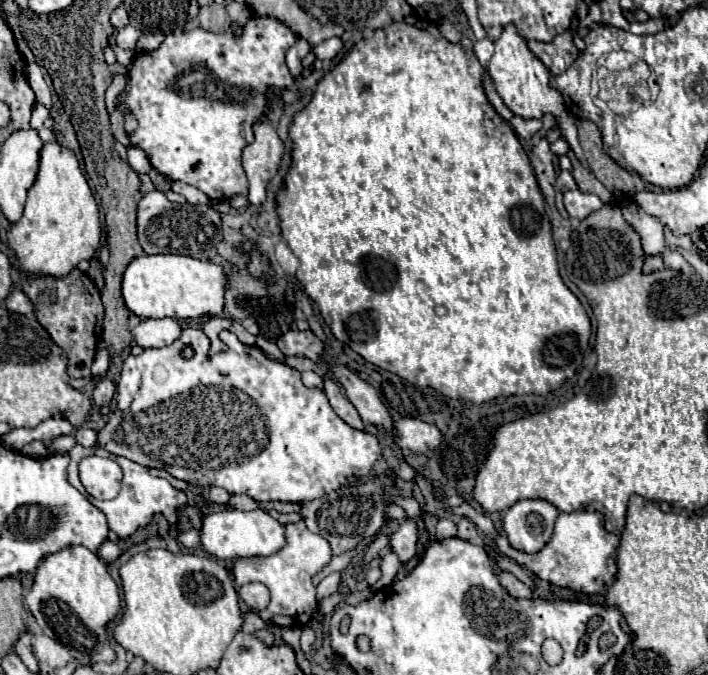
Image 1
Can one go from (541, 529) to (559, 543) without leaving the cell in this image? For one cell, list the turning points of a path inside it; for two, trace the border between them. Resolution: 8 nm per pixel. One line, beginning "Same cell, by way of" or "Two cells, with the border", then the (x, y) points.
Two cells, with the border (500, 530), (505, 533), (512, 548), (527, 553), (538, 553), (550, 541), (559, 511)

